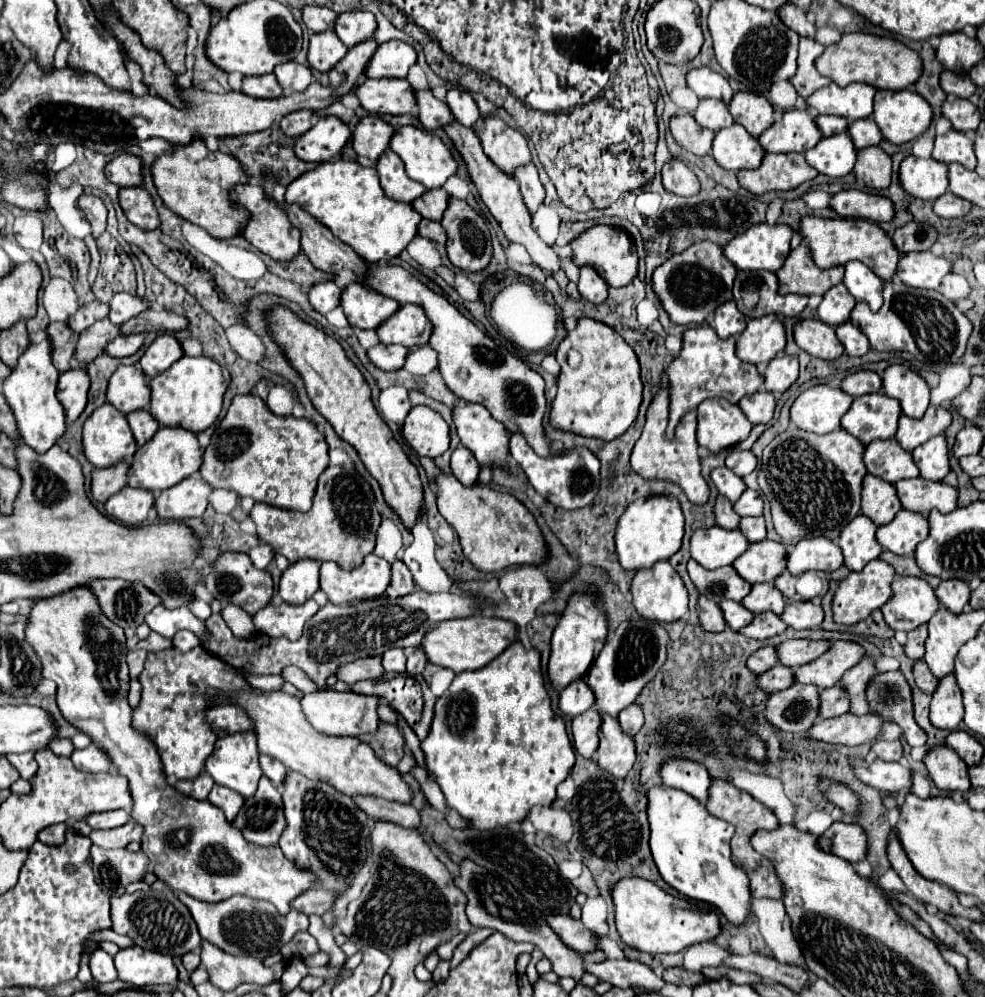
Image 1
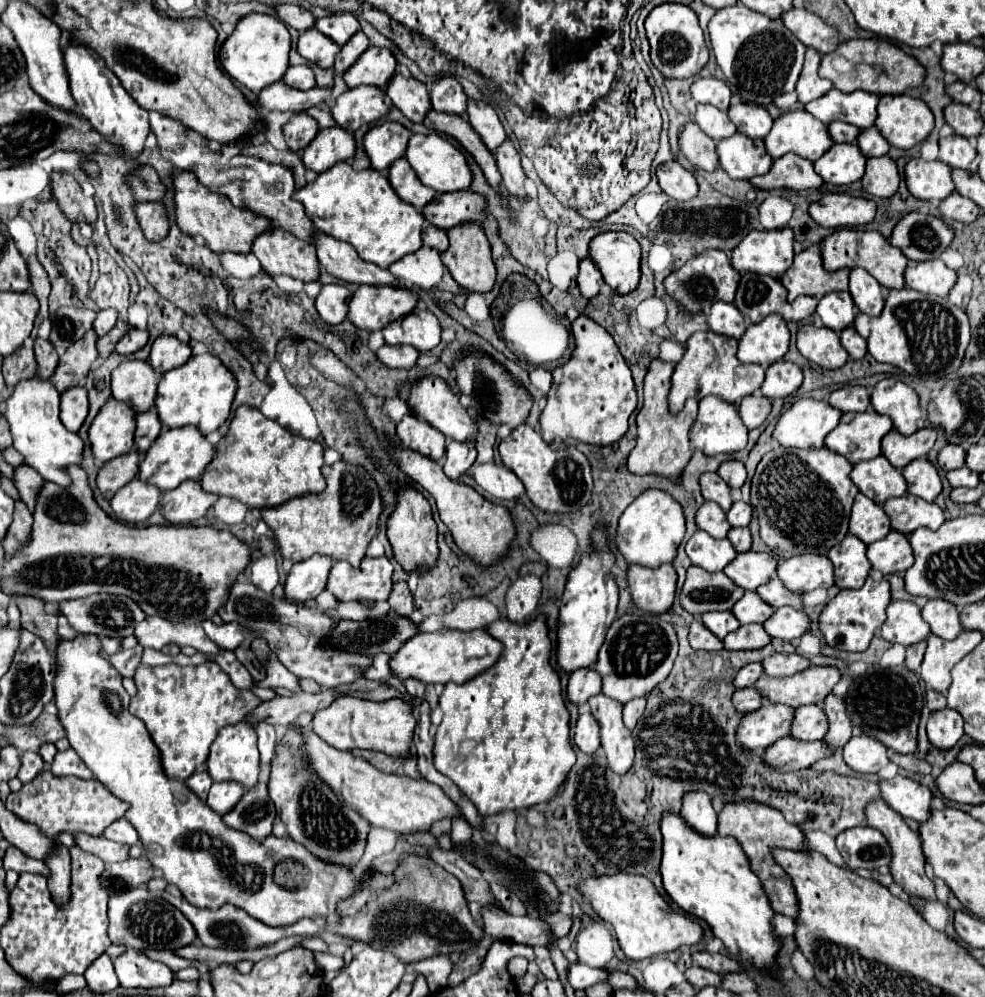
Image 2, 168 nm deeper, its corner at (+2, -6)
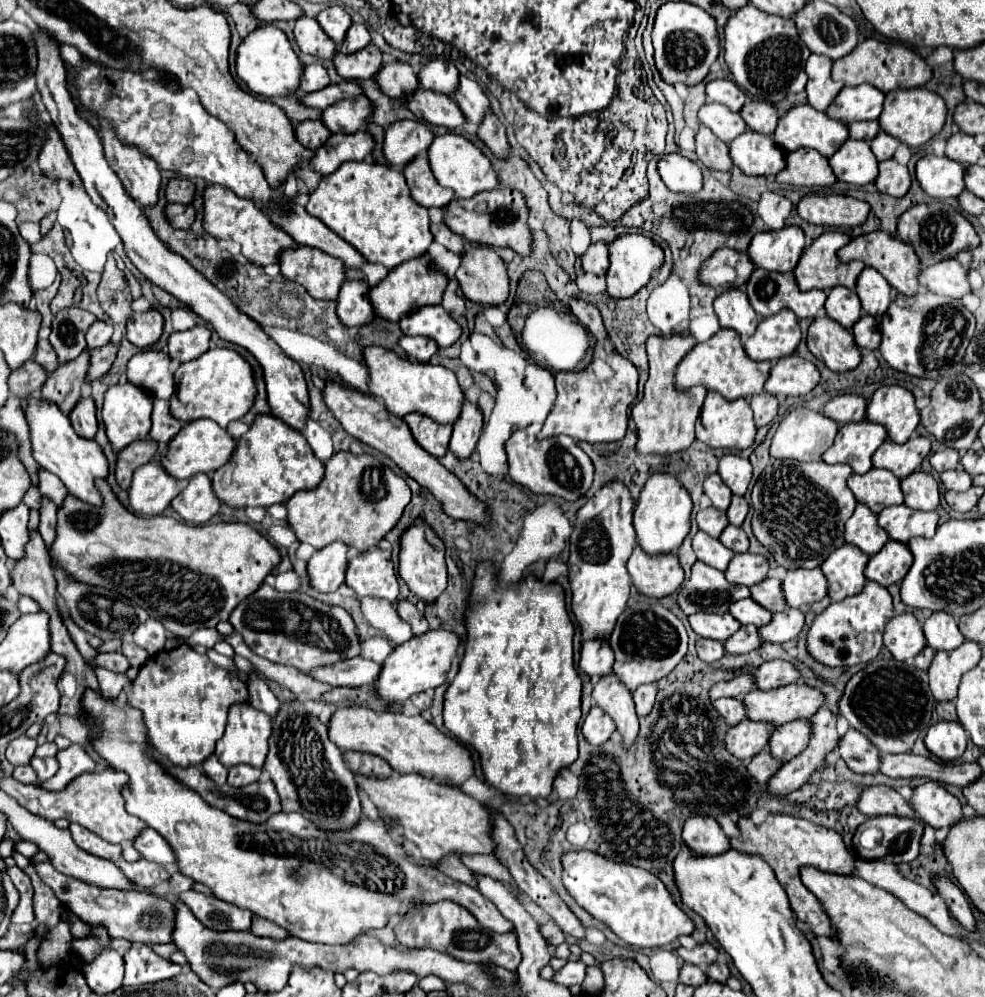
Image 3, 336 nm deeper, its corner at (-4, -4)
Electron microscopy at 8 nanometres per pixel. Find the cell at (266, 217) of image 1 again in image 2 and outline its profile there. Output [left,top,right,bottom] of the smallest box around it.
[253,228,319,282]

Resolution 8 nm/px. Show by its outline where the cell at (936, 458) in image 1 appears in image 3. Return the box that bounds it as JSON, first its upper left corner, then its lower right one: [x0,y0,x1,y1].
[901,472,939,510]

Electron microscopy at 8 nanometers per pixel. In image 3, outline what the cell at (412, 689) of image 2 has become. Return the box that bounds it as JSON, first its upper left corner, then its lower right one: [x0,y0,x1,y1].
[411,692,433,710]

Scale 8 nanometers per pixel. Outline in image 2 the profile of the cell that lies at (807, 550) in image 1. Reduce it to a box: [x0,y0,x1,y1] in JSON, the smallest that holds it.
[779,554,833,594]

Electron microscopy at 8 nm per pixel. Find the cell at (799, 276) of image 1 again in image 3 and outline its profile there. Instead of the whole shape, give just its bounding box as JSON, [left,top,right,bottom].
[793,232,865,292]

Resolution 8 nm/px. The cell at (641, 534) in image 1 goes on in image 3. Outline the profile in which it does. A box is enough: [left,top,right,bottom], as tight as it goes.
[633,474,691,554]

